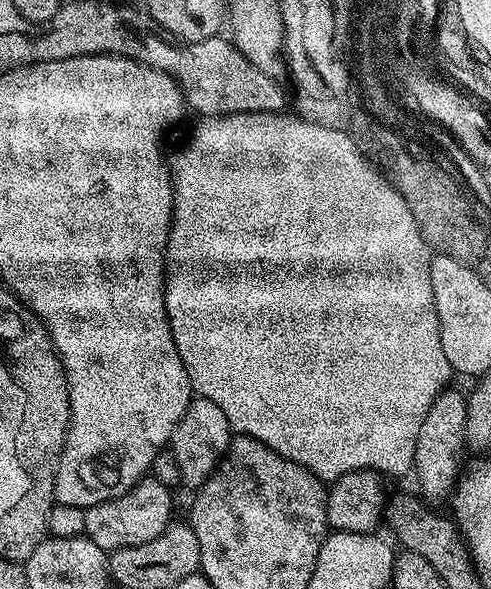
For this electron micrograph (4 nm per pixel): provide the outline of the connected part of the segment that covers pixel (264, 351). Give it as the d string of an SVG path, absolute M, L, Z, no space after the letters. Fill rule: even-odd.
M279 111L279 112L276 112L276 113L229 113L229 114L228 114L228 115L224 115L224 116L223 116L223 117L208 117L208 118L205 118L205 119L202 119L202 120L199 120L199 122L200 122L200 123L199 123L199 125L198 125L198 126L196 126L196 127L195 127L195 129L194 129L194 134L192 134L192 135L191 135L191 137L190 137L190 138L188 138L188 139L187 139L187 141L186 141L186 146L184 146L184 147L183 147L183 149L182 149L182 150L180 150L180 151L179 151L179 153L178 153L178 154L176 154L176 155L175 155L175 157L174 157L174 161L173 161L173 157L172 157L172 180L173 180L173 183L174 183L174 214L173 214L173 215L172 215L172 223L171 223L171 224L170 224L170 234L169 234L169 235L168 235L168 243L167 243L167 244L166 244L166 314L167 314L167 315L168 315L168 323L169 323L169 324L170 324L170 330L171 330L171 331L172 331L172 339L173 339L173 340L174 340L174 342L175 342L175 343L176 343L176 351L180 351L180 359L181 359L181 360L182 360L182 362L183 362L183 363L184 363L184 367L185 367L185 368L186 368L186 370L187 370L187 371L188 371L188 379L189 379L189 380L190 380L190 387L191 387L191 390L193 390L193 392L194 392L194 393L195 393L195 394L197 394L197 396L200 396L200 397L203 397L203 398L204 398L204 399L212 399L212 403L216 403L216 407L220 407L220 411L224 411L224 419L228 419L228 423L229 423L229 424L230 424L230 428L231 428L231 430L233 430L233 432L234 432L234 433L235 433L235 434L238 434L238 435L245 435L245 436L247 436L247 437L255 437L255 439L257 439L257 440L258 440L258 441L259 441L259 442L260 442L260 443L264 443L264 444L265 444L265 445L267 445L267 447L268 447L268 448L270 448L270 449L271 449L271 450L272 450L272 451L276 451L276 452L277 452L277 453L279 453L279 454L280 454L280 455L284 455L284 459L292 459L292 463L300 463L300 464L301 464L301 465L302 465L302 466L304 466L304 467L305 467L305 468L306 468L306 469L307 469L307 470L308 470L308 471L312 471L312 472L313 472L313 473L315 473L315 475L317 475L317 476L318 476L318 478L320 478L320 479L321 479L321 480L322 480L322 482L324 482L324 483L333 483L333 482L336 482L336 481L339 481L339 480L340 480L340 479L341 479L341 477L343 477L343 476L344 476L344 475L348 475L348 474L349 474L349 473L351 473L351 472L352 472L352 471L360 471L360 470L361 470L361 469L373 469L373 470L374 470L374 471L375 471L375 472L376 472L376 473L378 473L378 474L380 474L380 475L385 475L385 476L386 476L386 477L387 477L387 478L389 478L389 477L388 477L388 476L390 476L390 477L402 477L402 476L404 476L404 475L405 475L405 473L407 473L407 474L409 474L409 473L410 473L410 472L411 472L411 470L413 470L413 467L414 467L414 452L415 452L415 451L416 451L416 438L418 438L418 436L419 436L419 435L420 435L420 426L422 426L422 425L423 425L423 424L424 424L424 415L428 415L428 407L432 407L432 403L433 403L433 402L434 402L434 400L436 400L436 399L437 399L437 398L438 398L438 397L440 397L440 396L442 396L442 394L443 394L443 392L444 392L444 390L445 390L445 389L446 389L446 388L447 388L447 386L449 386L449 385L446 385L446 384L448 384L448 383L449 383L449 381L450 381L450 377L451 377L451 378L452 378L452 370L451 370L451 367L450 367L450 364L449 364L449 363L448 363L448 358L447 358L447 357L446 357L446 356L444 356L444 347L440 347L440 323L439 323L439 322L438 322L438 316L437 316L437 315L436 315L436 303L435 303L435 302L434 302L434 292L433 292L433 291L432 291L432 281L396 281L396 275L400 275L400 273L394 273L394 269L392 269L392 267L394 267L394 251L396 251L396 249L394 249L394 245L396 245L396 243L398 243L398 239L400 239L400 237L404 237L404 235L408 235L408 233L412 233L412 231L416 231L416 219L413 219L413 220L412 220L412 221L410 221L410 214L411 214L411 213L406 213L406 205L402 205L402 201L398 201L398 197L394 197L394 193L390 193L390 189L386 189L386 185L382 185L382 181L378 181L378 177L374 177L374 173L370 173L370 169L366 169L366 165L362 165L362 157L358 157L358 153L354 153L354 145L350 145L350 141L346 141L346 136L344 136L344 137L326 137L326 127L322 127L322 126L318 126L318 151L310 151L310 129L314 129L314 128L315 128L315 127L317 127L317 125L316 125L316 123L310 123L310 122L306 122L306 121L302 121L302 120L301 120L301 118L300 118L300 117L299 117L299 116L297 116L297 115L291 115L291 117L289 117L289 115L288 115L288 114L286 114L286 111Z

